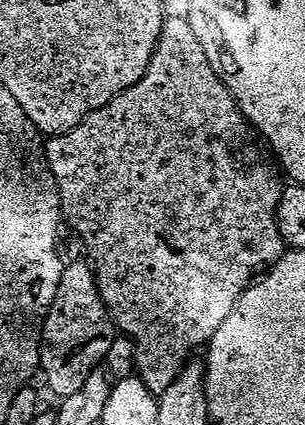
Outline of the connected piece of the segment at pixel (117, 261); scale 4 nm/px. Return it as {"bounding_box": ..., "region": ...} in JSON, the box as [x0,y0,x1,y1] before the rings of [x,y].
{"bounding_box":[43,16,287,394],"region":[[[170,16],[165,17],[165,26],[161,29],[161,37],[143,78],[135,82],[135,86],[123,90],[114,100],[92,112],[90,116],[83,118],[79,126],[48,137],[43,147],[45,161],[49,163],[49,169],[57,183],[64,223],[68,227],[70,224],[77,231],[78,238],[89,247],[88,259],[97,277],[103,302],[113,318],[113,323],[134,342],[136,375],[140,376],[155,394],[165,392],[189,363],[194,355],[193,348],[199,347],[200,344],[201,347],[208,345],[215,330],[219,330],[237,308],[249,285],[254,283],[255,278],[268,272],[285,255],[287,245],[281,236],[281,226],[277,223],[277,207],[281,201],[283,187],[282,169],[271,159],[270,149],[262,140],[261,133],[239,110],[237,99],[230,94],[229,87],[223,83],[217,69],[207,58],[194,21]]]}

